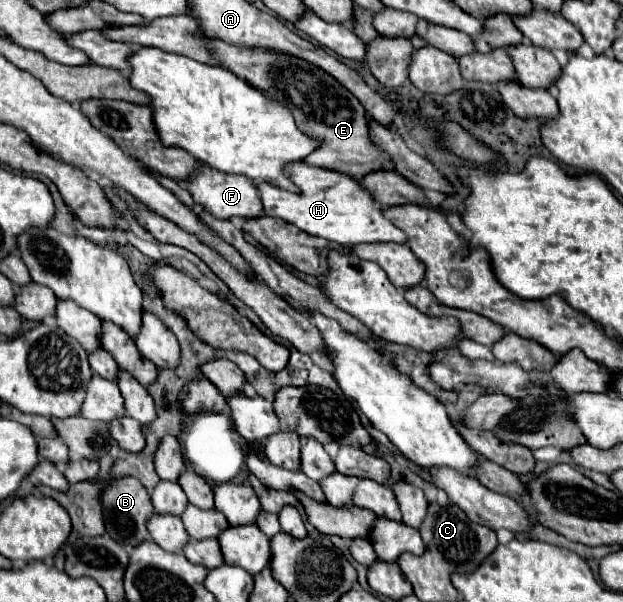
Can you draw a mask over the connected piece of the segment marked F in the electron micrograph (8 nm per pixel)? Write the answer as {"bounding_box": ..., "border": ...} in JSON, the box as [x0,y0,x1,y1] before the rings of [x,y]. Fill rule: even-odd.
{"bounding_box":[187,166,263,220],"border":[[[201,166],[197,170],[197,174],[187,180],[187,190],[191,192],[191,196],[195,198],[195,202],[199,206],[203,206],[207,212],[211,212],[217,218],[249,220],[249,218],[263,216],[263,204],[261,204],[261,198],[259,198],[259,190],[257,190],[255,182],[247,176],[223,174],[223,172],[211,170],[209,166]]]}

